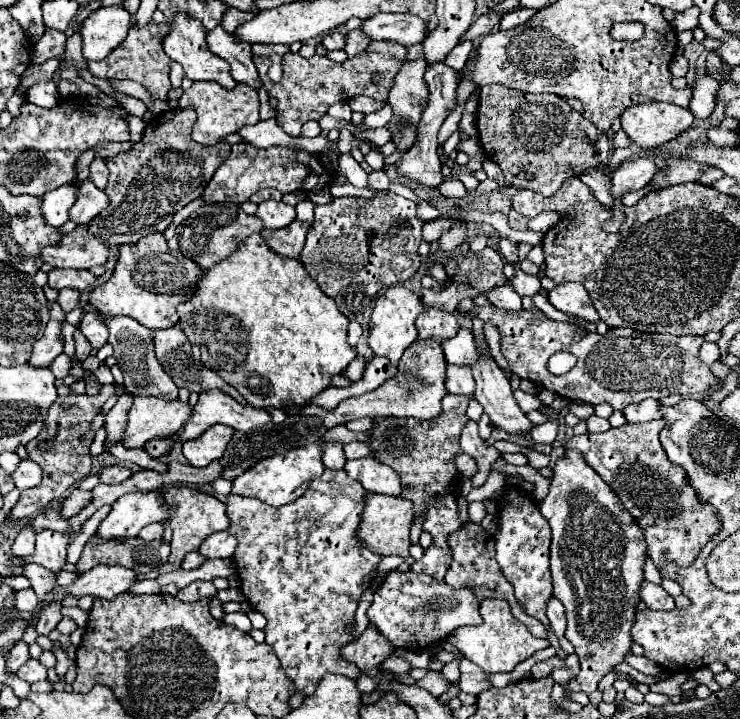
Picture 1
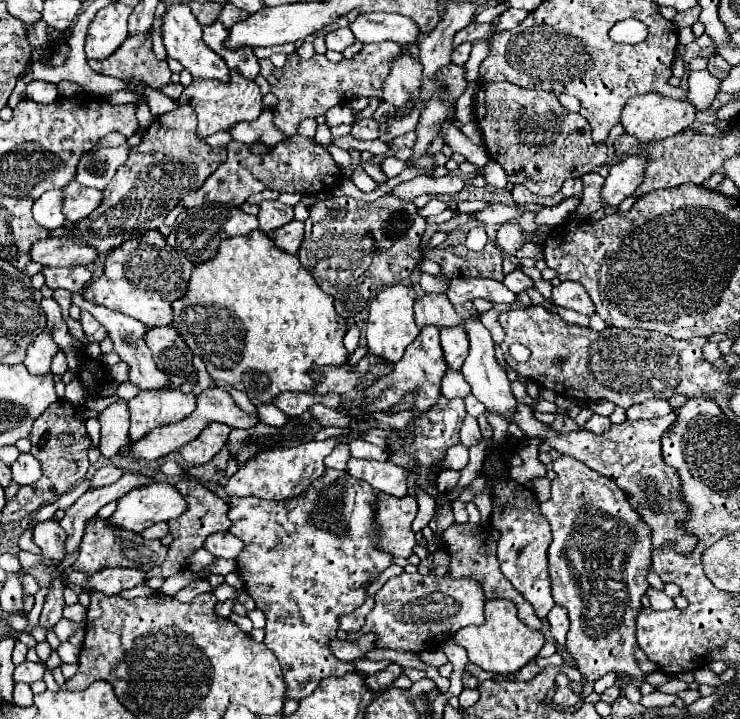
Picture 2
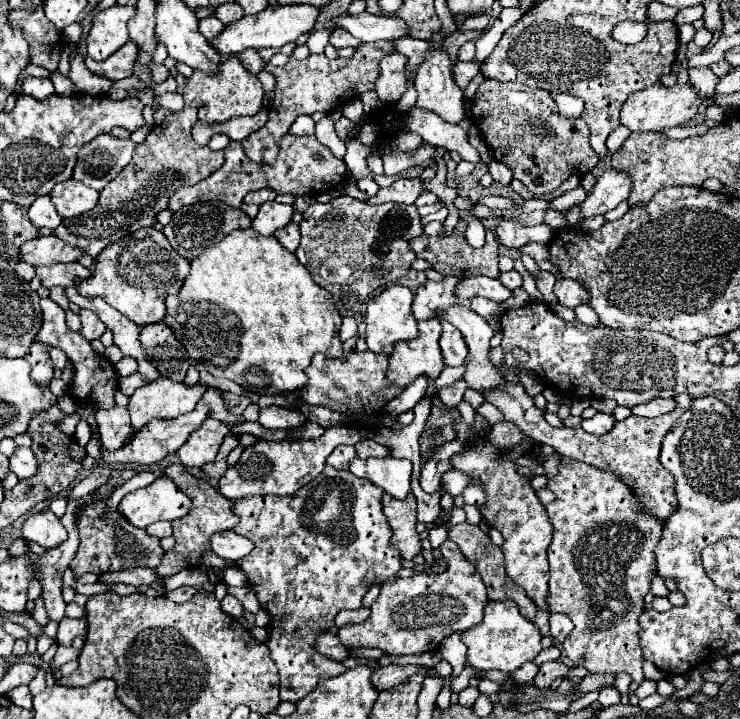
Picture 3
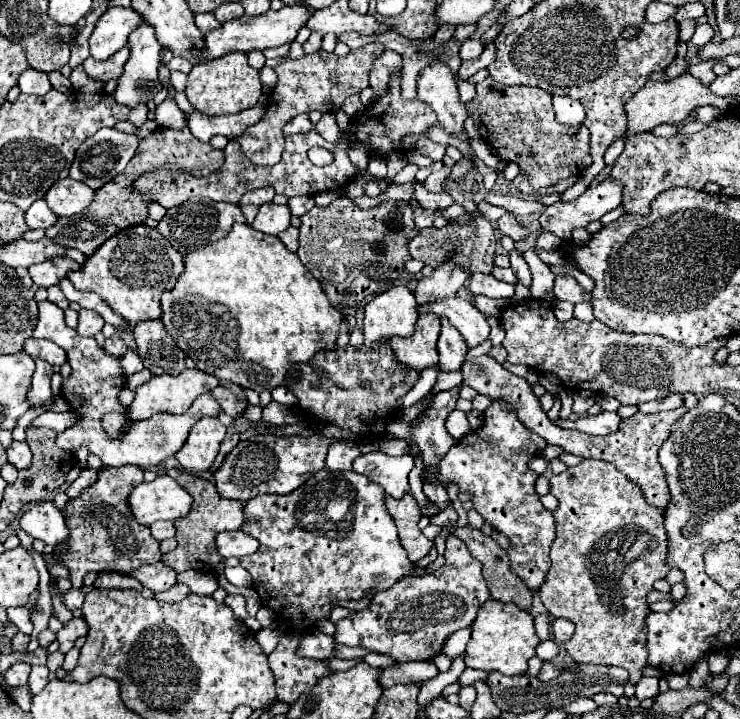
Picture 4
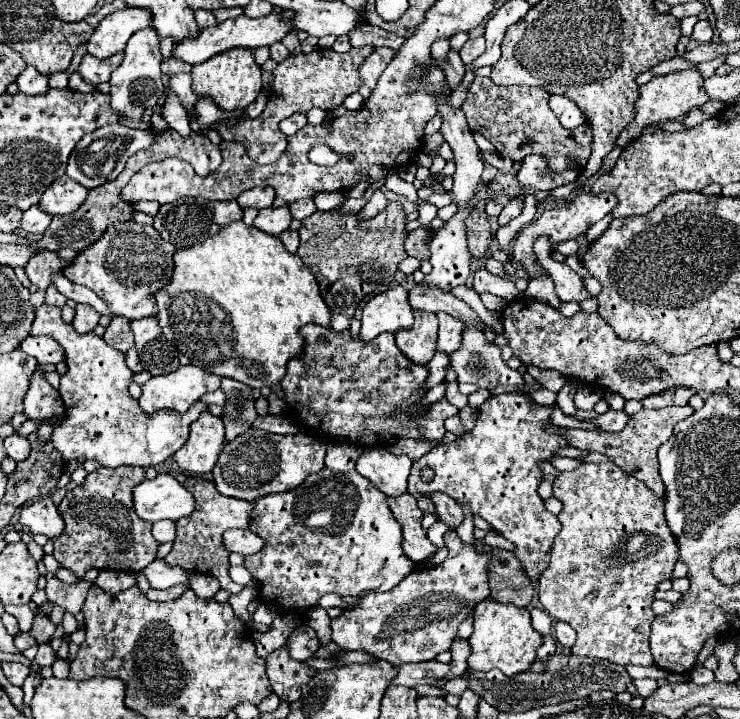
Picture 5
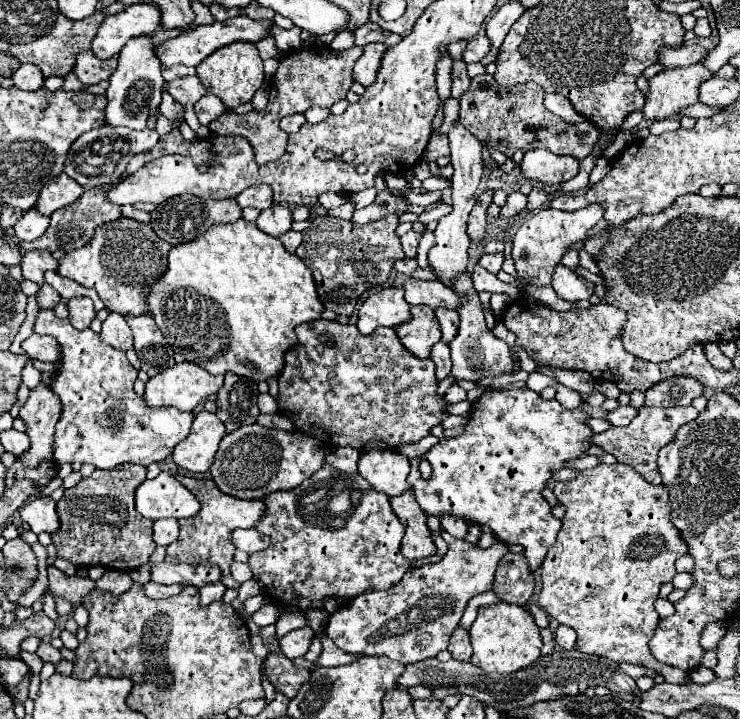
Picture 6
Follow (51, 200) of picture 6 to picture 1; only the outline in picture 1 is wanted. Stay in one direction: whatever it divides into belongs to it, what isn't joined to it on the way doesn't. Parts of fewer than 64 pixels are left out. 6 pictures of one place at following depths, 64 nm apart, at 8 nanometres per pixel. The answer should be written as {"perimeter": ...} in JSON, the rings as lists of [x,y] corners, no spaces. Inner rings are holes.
{"perimeter":[[[86,179],[86,182],[80,182],[80,196],[72,206],[70,220],[74,220],[76,224],[88,224],[106,206],[108,206],[108,194],[104,190],[94,188],[94,184]]]}

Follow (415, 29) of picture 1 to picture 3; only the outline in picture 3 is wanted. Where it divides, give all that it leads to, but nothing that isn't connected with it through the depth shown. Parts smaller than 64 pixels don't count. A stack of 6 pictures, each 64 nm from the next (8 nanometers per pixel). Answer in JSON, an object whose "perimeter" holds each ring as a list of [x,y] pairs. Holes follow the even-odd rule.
{"perimeter":[[[362,12],[358,16],[344,14],[336,18],[336,26],[346,28],[354,38],[362,42],[378,42],[378,40],[398,40],[408,36],[408,24],[396,16],[388,14],[368,14]]]}

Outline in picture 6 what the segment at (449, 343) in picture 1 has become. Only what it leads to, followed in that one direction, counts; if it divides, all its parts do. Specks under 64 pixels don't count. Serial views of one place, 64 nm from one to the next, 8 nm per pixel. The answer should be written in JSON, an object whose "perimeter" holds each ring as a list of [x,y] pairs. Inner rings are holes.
{"perimeter":[[[438,308],[436,310],[436,318],[440,322],[440,332],[442,332],[442,342],[450,344],[458,332],[458,324],[460,324],[460,318],[456,312],[446,312],[444,308]],[[456,382],[448,388],[448,392],[446,392],[446,396],[444,396],[446,400],[448,400],[451,404],[456,404],[458,402],[462,402],[463,400],[466,400],[467,393],[458,386]]]}

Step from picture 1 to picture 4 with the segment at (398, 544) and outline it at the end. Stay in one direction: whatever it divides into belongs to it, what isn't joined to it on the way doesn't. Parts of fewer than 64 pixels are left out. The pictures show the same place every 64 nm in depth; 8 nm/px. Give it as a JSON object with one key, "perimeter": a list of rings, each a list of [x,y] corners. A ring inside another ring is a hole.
{"perimeter":[[[408,492],[400,500],[386,496],[386,510],[394,518],[394,524],[398,526],[398,538],[402,548],[408,552],[410,562],[424,558],[432,548],[432,540],[428,540],[418,528],[420,506],[414,500],[414,496]]]}

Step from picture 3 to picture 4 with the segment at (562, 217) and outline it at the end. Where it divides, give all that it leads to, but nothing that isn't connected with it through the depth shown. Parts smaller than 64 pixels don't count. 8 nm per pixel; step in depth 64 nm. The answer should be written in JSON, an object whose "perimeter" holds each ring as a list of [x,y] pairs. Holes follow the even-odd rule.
{"perimeter":[[[604,178],[590,186],[580,198],[572,202],[556,202],[540,216],[540,228],[556,234],[562,240],[572,238],[574,228],[584,228],[592,220],[600,220],[606,212],[620,206],[624,186],[616,180]]]}

